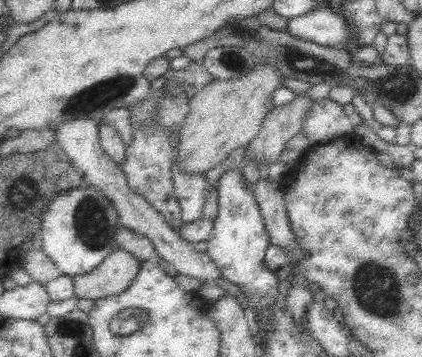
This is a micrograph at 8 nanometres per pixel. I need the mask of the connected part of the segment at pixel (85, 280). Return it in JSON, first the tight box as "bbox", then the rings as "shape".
{"bbox":[72,249,141,300],"shape":[[[126,249],[114,250],[98,268],[72,276],[74,293],[78,299],[94,300],[122,293],[136,277],[141,263]]]}

